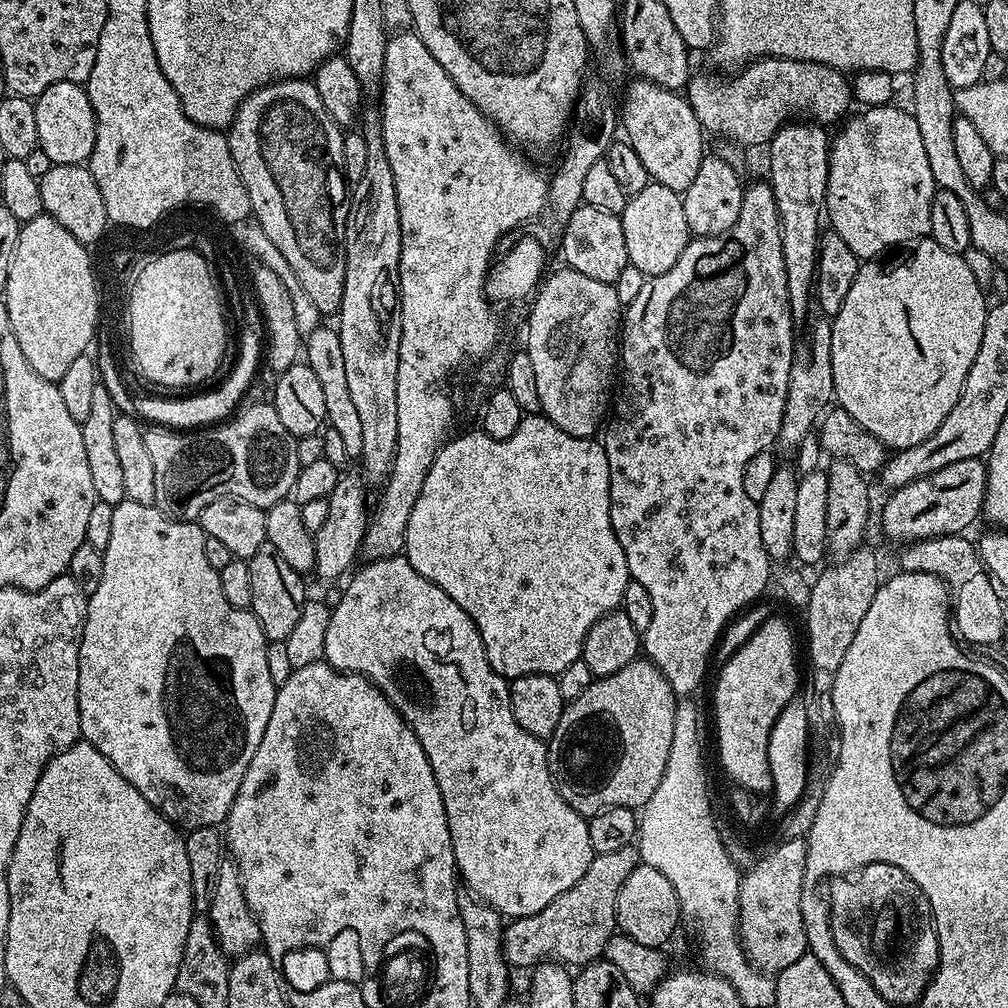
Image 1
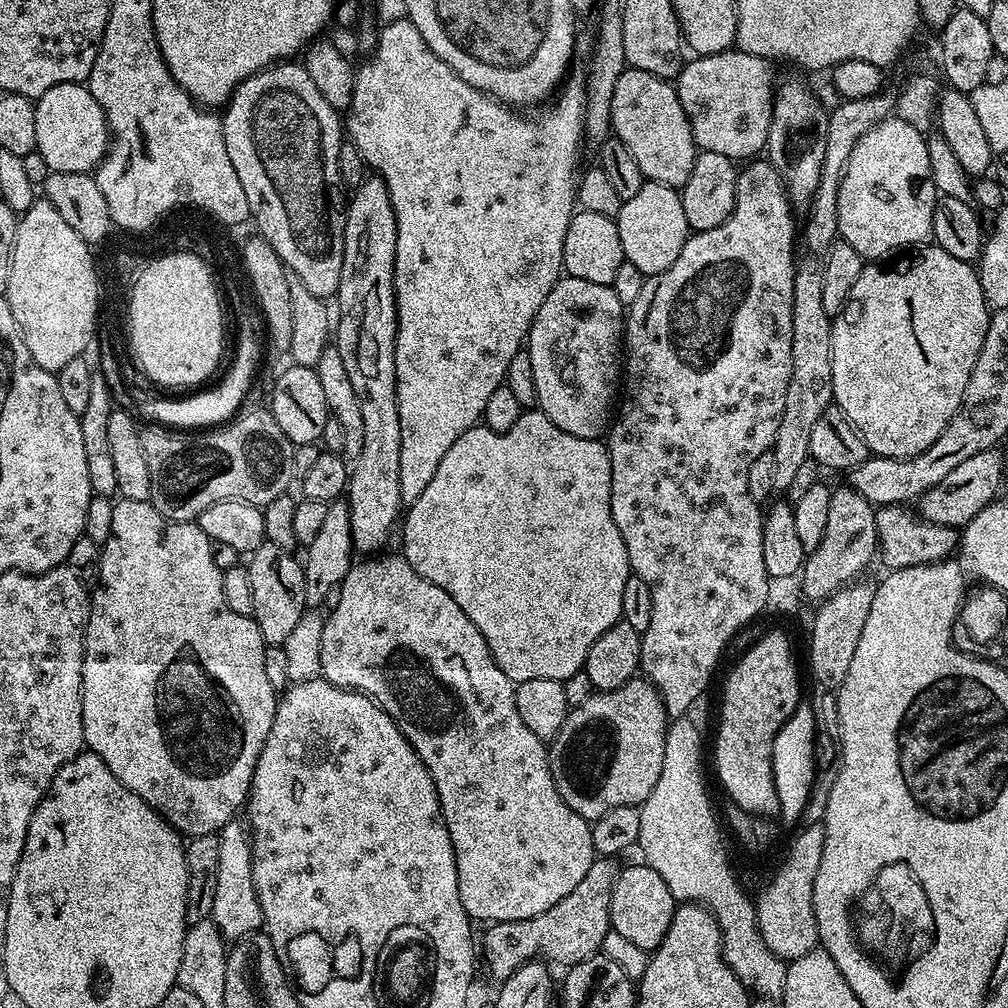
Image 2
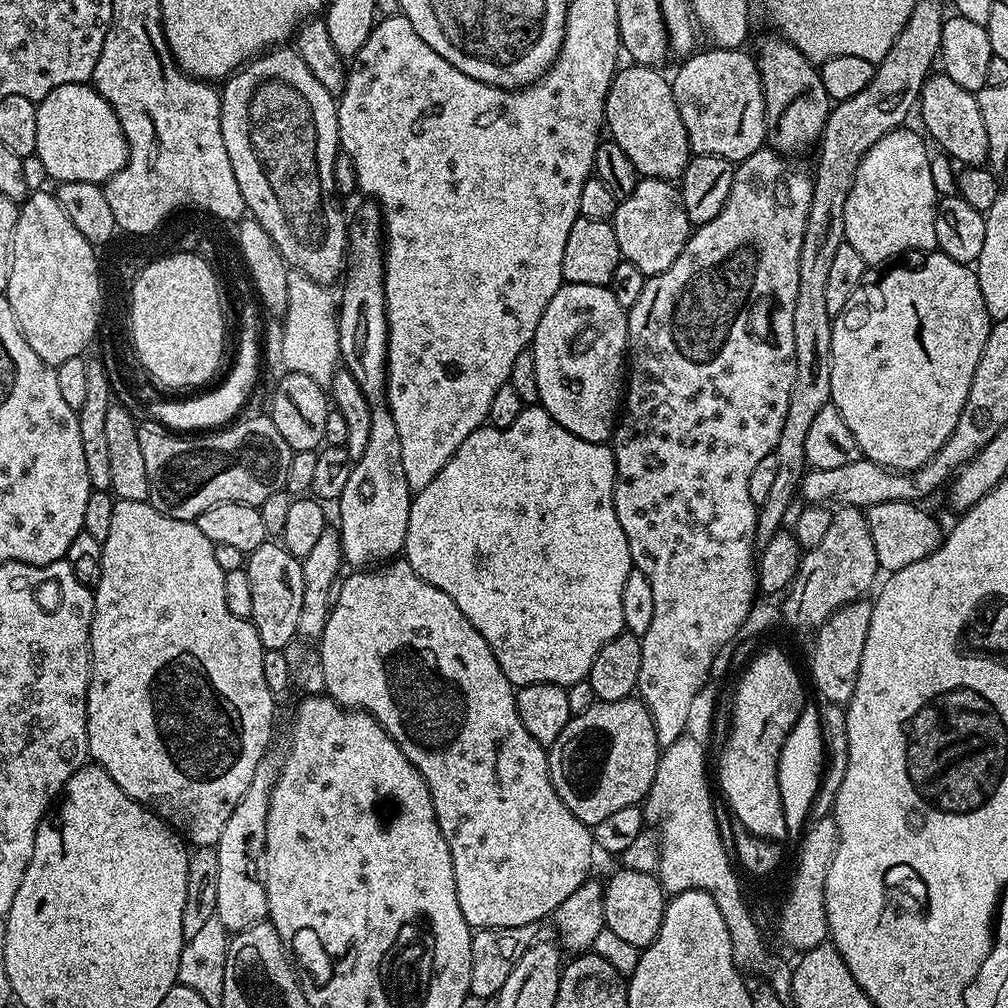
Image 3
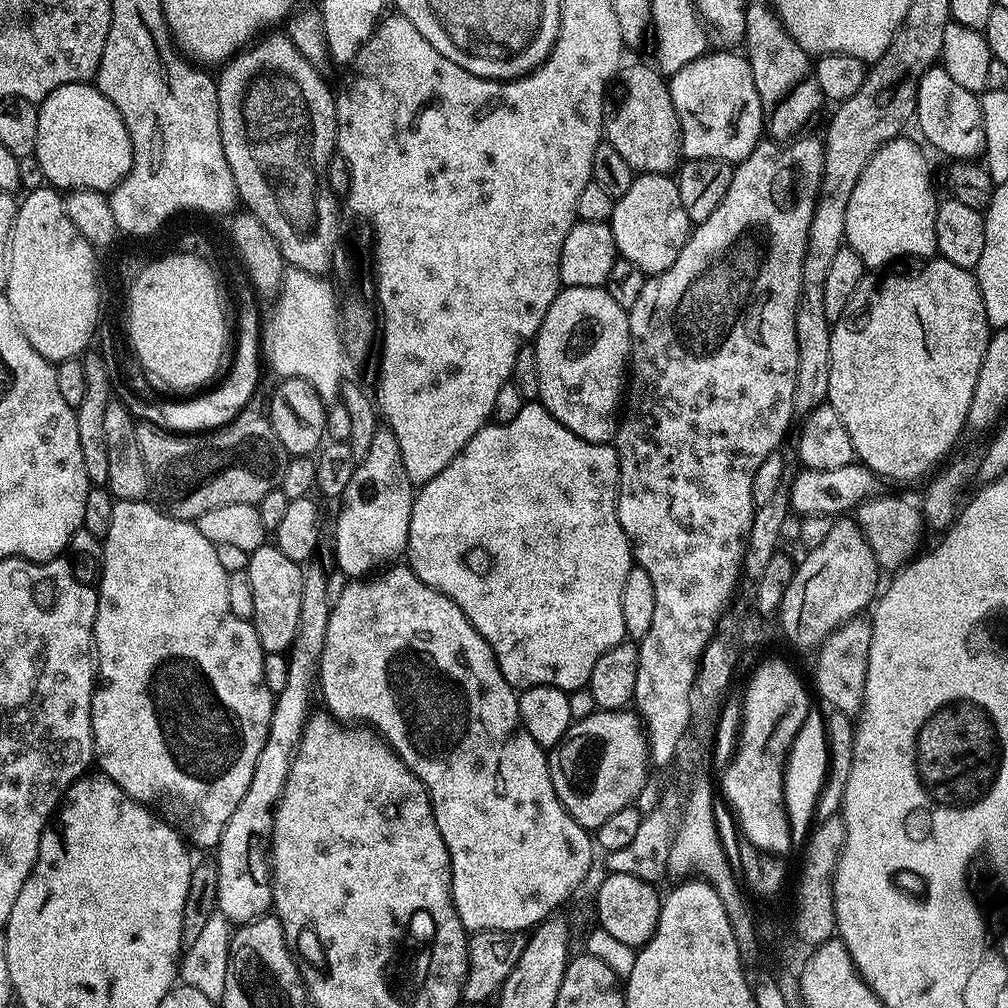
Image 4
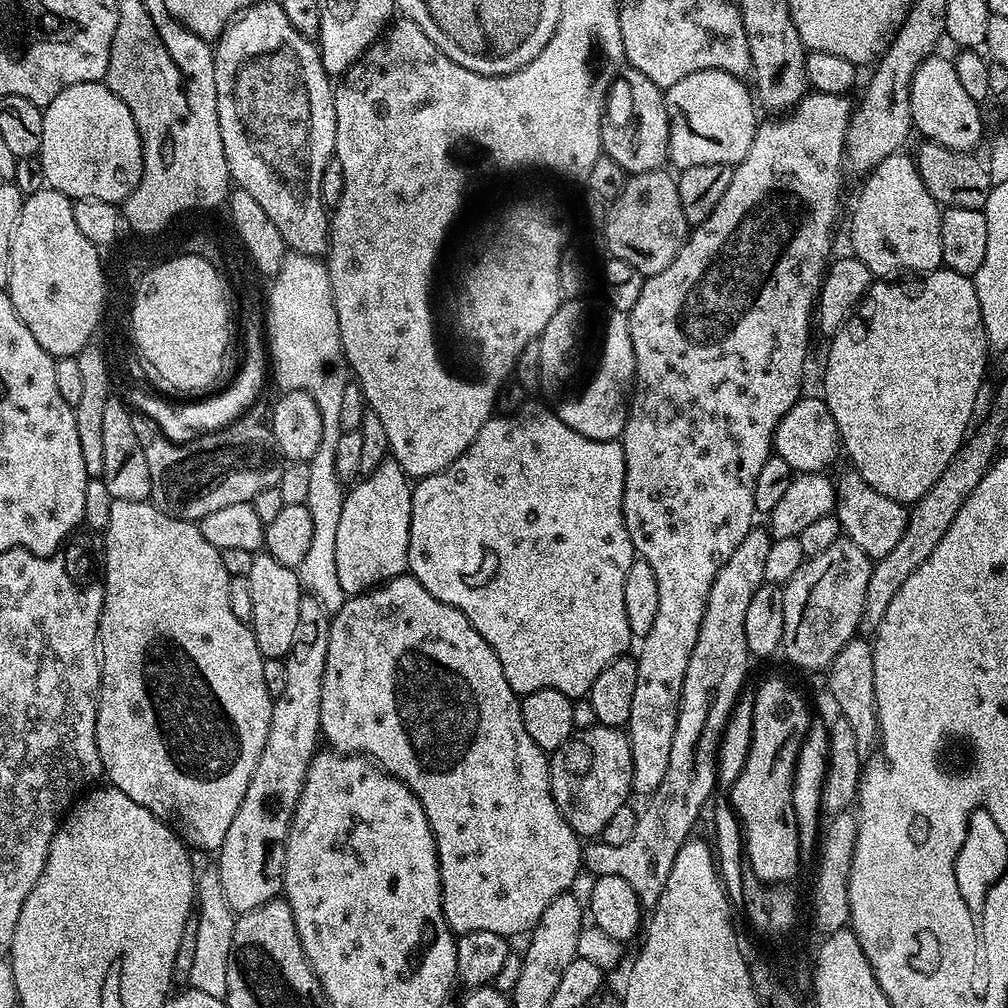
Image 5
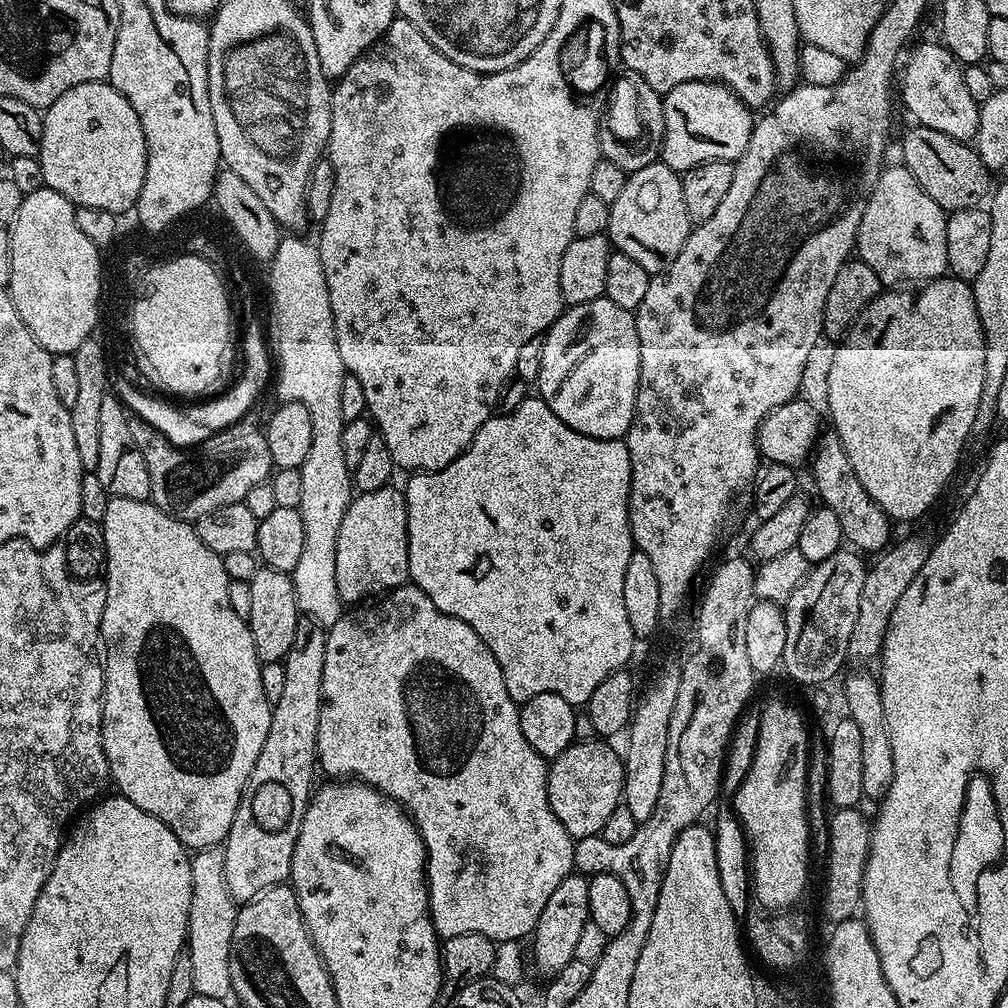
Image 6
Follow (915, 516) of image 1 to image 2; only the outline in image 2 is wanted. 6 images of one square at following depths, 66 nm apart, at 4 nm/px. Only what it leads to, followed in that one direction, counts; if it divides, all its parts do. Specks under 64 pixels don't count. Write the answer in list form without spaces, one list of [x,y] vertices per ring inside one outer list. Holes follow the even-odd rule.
[[[996,448],[982,450],[982,454],[974,454],[974,458],[966,458],[938,486],[926,490],[918,499],[918,515],[921,520],[929,520],[934,524],[945,524],[960,530],[973,523],[976,516],[987,504],[997,499],[1000,482],[1004,478],[1004,460]]]

